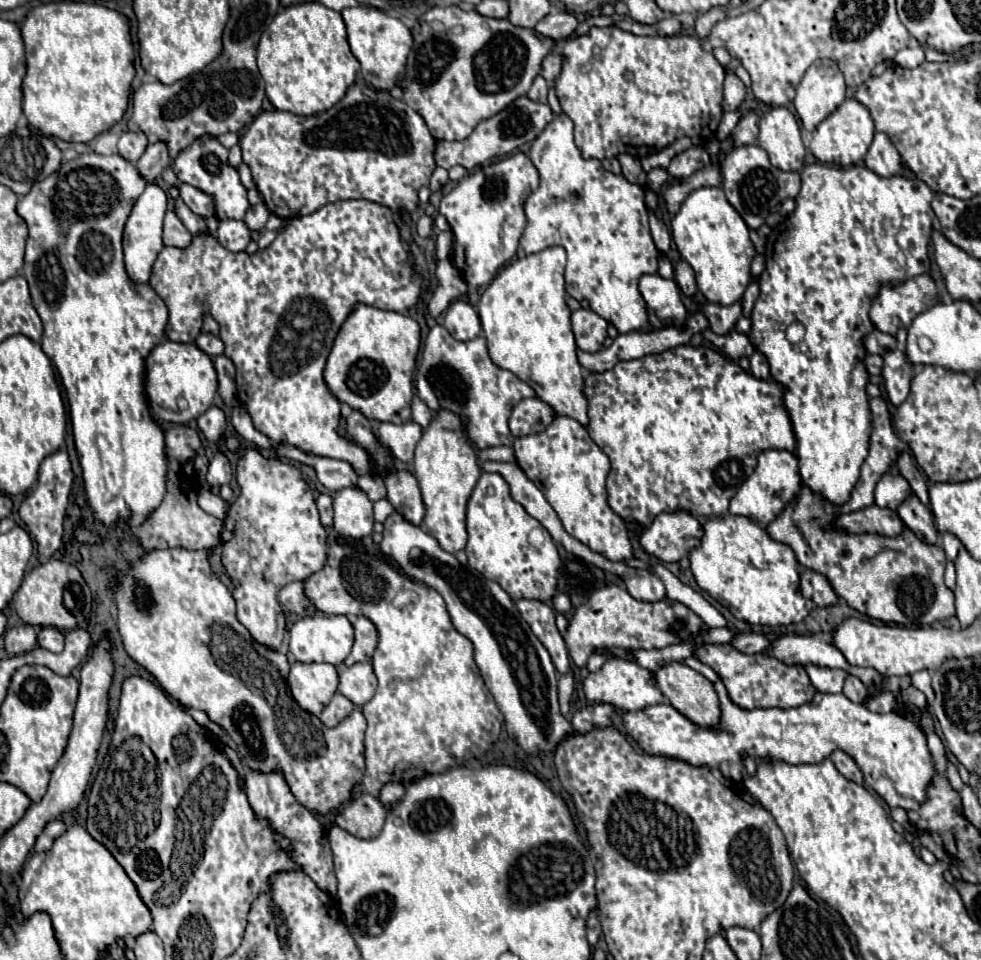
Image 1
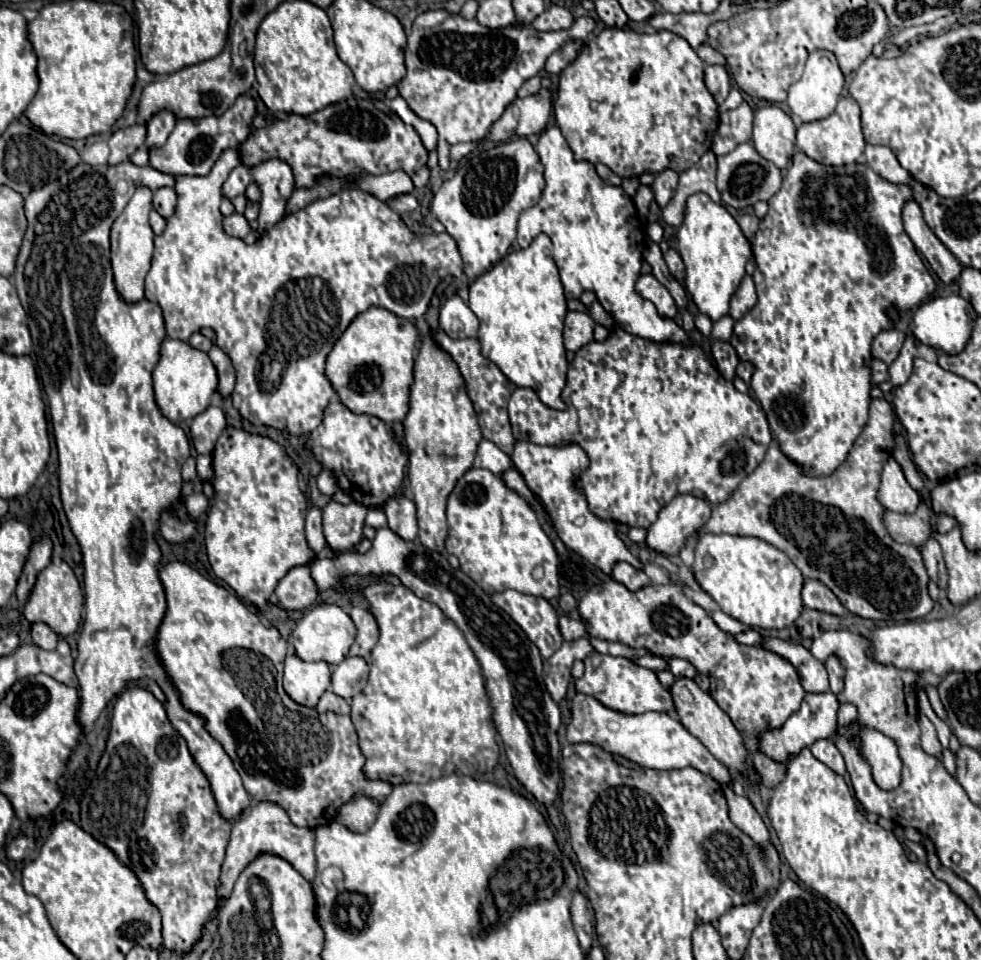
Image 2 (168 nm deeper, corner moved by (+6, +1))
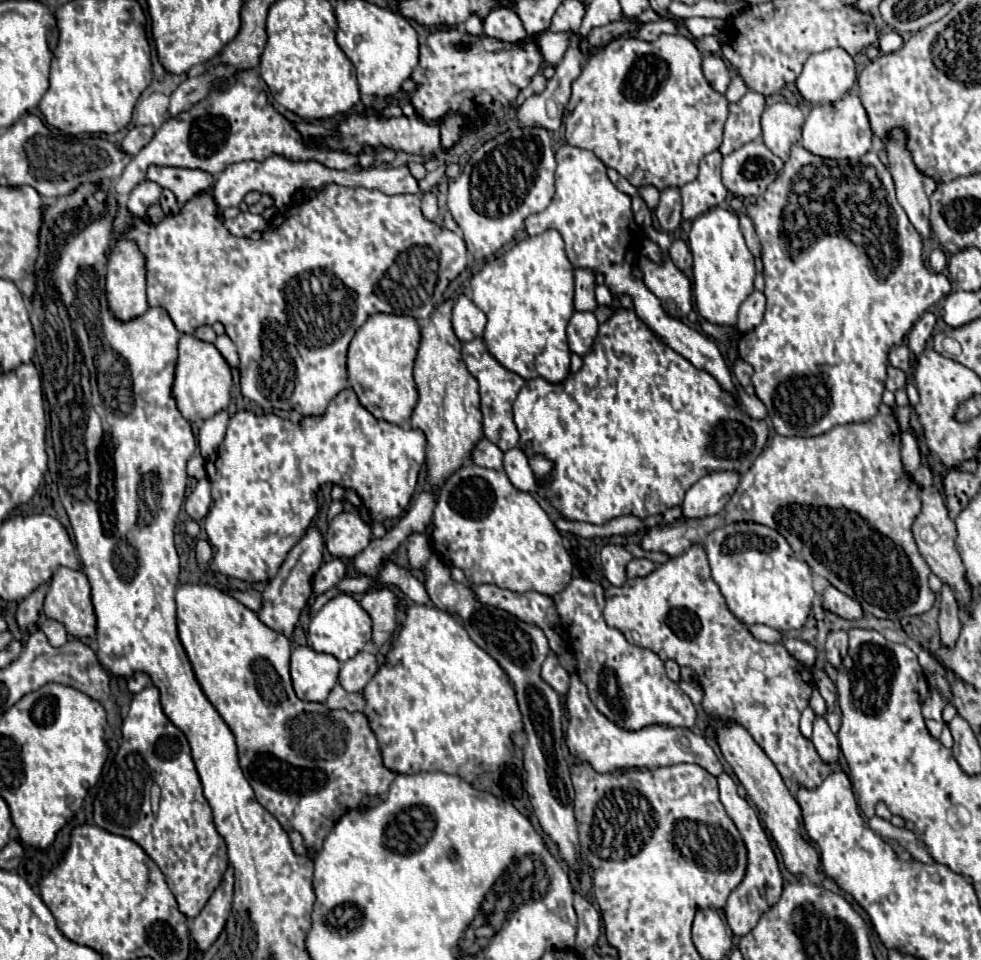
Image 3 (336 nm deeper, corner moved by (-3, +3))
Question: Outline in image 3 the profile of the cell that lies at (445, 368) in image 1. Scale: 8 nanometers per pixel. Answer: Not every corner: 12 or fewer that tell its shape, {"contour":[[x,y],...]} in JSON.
{"contour":[[482,339],[462,347],[480,385],[482,431],[508,451],[518,445],[512,403],[520,375],[504,369]]}

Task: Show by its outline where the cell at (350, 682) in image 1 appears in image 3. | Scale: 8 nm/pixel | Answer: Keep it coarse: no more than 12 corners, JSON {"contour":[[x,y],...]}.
{"contour":[[360,651],[340,667],[340,685],[362,691],[378,671],[376,657]]}

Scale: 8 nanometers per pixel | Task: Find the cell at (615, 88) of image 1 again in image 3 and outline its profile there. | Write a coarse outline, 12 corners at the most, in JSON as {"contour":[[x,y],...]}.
{"contour":[[682,35],[620,37],[564,125],[634,187],[694,181],[728,101]]}

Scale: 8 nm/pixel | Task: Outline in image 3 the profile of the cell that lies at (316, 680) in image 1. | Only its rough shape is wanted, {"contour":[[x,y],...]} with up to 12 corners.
{"contour":[[294,647],[290,675],[302,701],[324,703],[338,681],[336,657]]}

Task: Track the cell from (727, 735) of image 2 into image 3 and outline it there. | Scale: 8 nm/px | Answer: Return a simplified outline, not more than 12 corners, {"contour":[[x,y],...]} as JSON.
{"contour":[[712,721],[718,745],[786,869],[820,885],[802,809],[744,727]]}

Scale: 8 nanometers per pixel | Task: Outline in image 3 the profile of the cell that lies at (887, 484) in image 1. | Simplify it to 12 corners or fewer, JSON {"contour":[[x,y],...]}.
{"contour":[[902,433],[902,463],[906,471],[920,467],[918,443]]}

